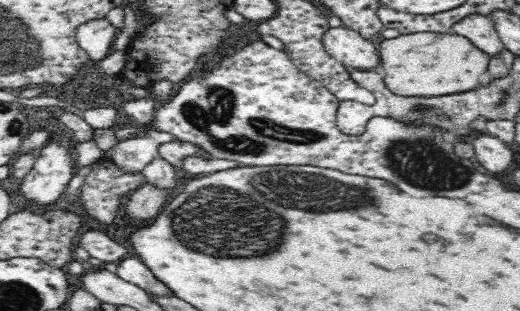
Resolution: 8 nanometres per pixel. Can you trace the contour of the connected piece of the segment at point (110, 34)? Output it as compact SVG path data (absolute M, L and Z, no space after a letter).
M91 19L77 27L75 37L81 49L95 61L105 59L112 53L115 36L119 33L109 22L103 19Z

